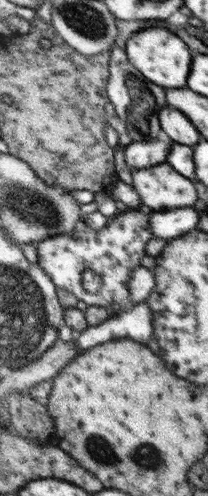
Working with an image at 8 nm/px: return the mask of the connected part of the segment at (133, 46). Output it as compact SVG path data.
M147 28L133 34L125 48L131 60L130 64L141 72L145 79L159 84L161 88L183 88L187 84L187 76L191 70L191 50L181 38L173 36L173 32L165 28Z

